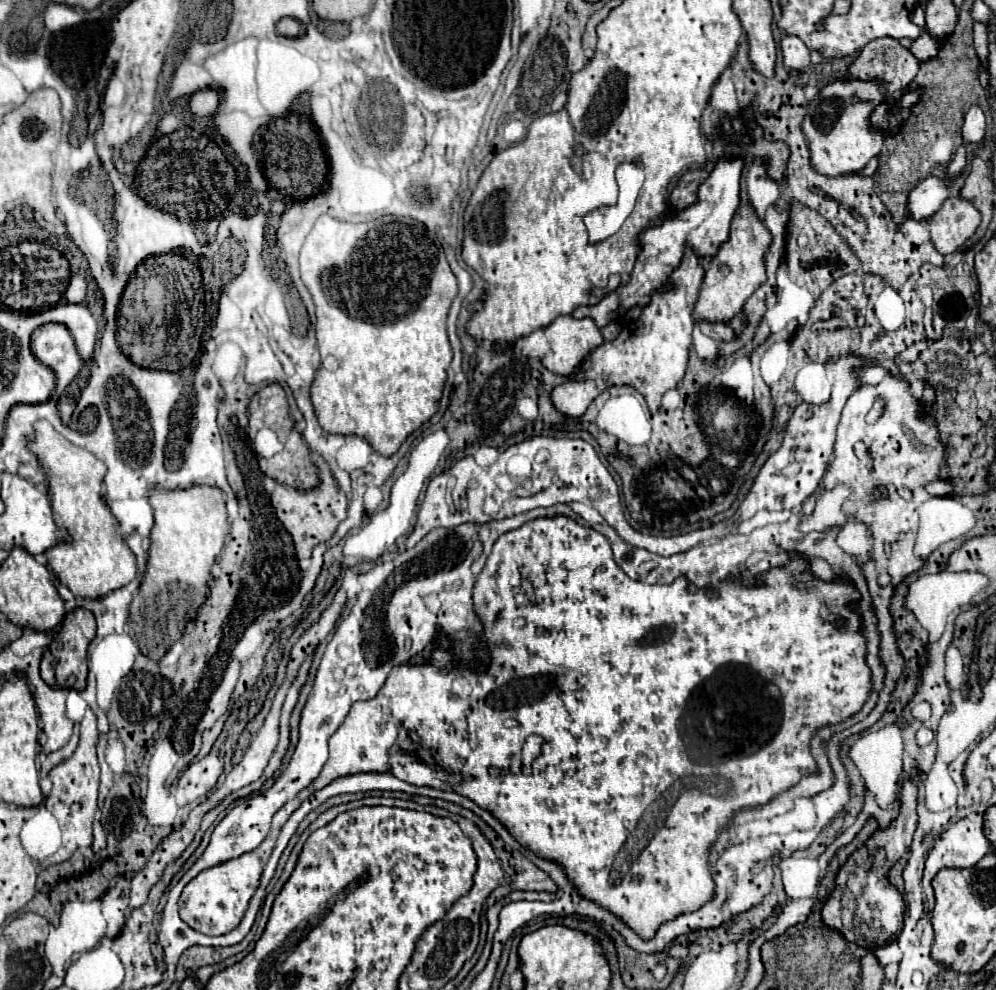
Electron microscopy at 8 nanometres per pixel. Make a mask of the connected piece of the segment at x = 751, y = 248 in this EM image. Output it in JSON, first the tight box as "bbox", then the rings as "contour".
{"bbox":[694,176,772,322],"contour":[[[742,176],[740,184],[740,206],[732,218],[730,226],[730,238],[720,244],[716,256],[712,256],[704,282],[700,286],[700,298],[694,308],[694,320],[702,322],[730,322],[736,314],[742,312],[744,302],[766,282],[766,254],[772,244],[772,236],[768,228],[758,220],[756,210],[752,208],[748,194],[746,194],[746,184]]]}

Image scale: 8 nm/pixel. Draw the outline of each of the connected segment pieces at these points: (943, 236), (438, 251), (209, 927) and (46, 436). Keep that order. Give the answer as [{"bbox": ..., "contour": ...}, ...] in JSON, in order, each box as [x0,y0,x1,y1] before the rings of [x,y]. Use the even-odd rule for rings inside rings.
[{"bbox":[928,196,980,254],"contour":[[[960,196],[948,198],[940,210],[928,218],[932,244],[940,254],[956,252],[980,226],[980,212]]]},{"bbox":[300,214,458,456],"contour":[[[324,214],[316,220],[312,232],[308,234],[308,238],[302,246],[300,272],[302,272],[302,282],[306,284],[312,300],[314,300],[314,306],[316,306],[316,336],[318,336],[318,350],[320,350],[322,362],[320,362],[320,368],[312,382],[310,396],[312,396],[312,404],[314,404],[318,422],[330,434],[362,436],[370,442],[370,446],[376,452],[380,452],[382,456],[392,456],[414,430],[418,430],[424,422],[428,422],[436,414],[438,402],[442,396],[442,388],[446,382],[446,370],[452,362],[452,348],[450,348],[450,342],[446,336],[446,316],[448,316],[448,308],[450,308],[452,300],[458,294],[458,284],[446,262],[444,248],[434,232],[428,232],[428,228],[422,222],[412,220],[412,218],[382,216],[382,218],[376,218],[370,222],[350,224],[350,222],[342,222],[342,220],[336,220],[328,214]]]},{"bbox":[178,516,870,936],"contour":[[[566,516],[536,518],[536,520],[526,522],[522,528],[518,528],[514,532],[502,534],[494,544],[492,554],[488,556],[486,566],[480,572],[476,586],[474,586],[474,594],[472,594],[474,606],[478,608],[478,614],[482,616],[482,622],[486,624],[484,636],[486,636],[490,658],[492,658],[486,672],[474,674],[466,668],[458,668],[458,670],[446,674],[434,666],[422,664],[430,658],[430,650],[434,646],[450,648],[450,642],[446,642],[446,638],[440,638],[438,642],[430,644],[430,648],[426,648],[426,652],[418,654],[412,662],[408,662],[404,666],[396,666],[390,672],[386,684],[382,686],[382,690],[378,692],[376,698],[352,704],[348,716],[344,718],[340,728],[328,740],[330,758],[324,764],[320,776],[274,814],[272,828],[270,828],[266,840],[256,850],[246,852],[238,858],[226,860],[214,868],[208,868],[206,872],[200,872],[194,880],[190,880],[186,884],[186,888],[182,890],[180,902],[178,902],[180,918],[190,928],[194,928],[202,934],[208,934],[208,936],[222,936],[222,934],[232,932],[240,924],[240,920],[248,908],[248,902],[260,884],[262,870],[264,870],[264,866],[272,854],[272,848],[276,844],[276,838],[278,838],[282,826],[286,824],[286,820],[290,818],[290,814],[310,794],[328,786],[336,778],[352,776],[352,774],[366,774],[366,772],[380,772],[380,774],[392,774],[392,776],[396,776],[408,784],[414,784],[414,786],[432,786],[432,788],[450,788],[450,790],[456,788],[458,792],[464,792],[464,794],[468,792],[468,798],[472,802],[476,802],[480,808],[486,808],[488,812],[492,812],[512,832],[512,836],[520,844],[528,846],[534,854],[538,854],[542,858],[558,860],[564,866],[564,870],[568,872],[568,876],[574,882],[574,886],[578,888],[578,892],[582,892],[582,896],[590,896],[590,900],[602,904],[602,908],[610,908],[610,912],[614,912],[618,918],[626,920],[626,924],[630,924],[630,928],[634,928],[634,932],[638,932],[638,936],[654,936],[654,932],[658,930],[658,924],[662,924],[662,920],[670,920],[682,912],[698,910],[702,904],[706,904],[706,900],[710,900],[710,896],[714,892],[714,882],[706,870],[706,852],[708,852],[710,844],[714,842],[716,834],[720,832],[720,828],[732,820],[732,814],[740,808],[746,808],[746,806],[766,804],[774,794],[788,790],[802,776],[814,772],[816,762],[808,750],[812,734],[824,724],[838,724],[838,722],[846,720],[848,716],[856,714],[868,698],[870,668],[864,662],[866,640],[860,634],[858,614],[854,614],[848,608],[848,604],[856,602],[860,598],[860,594],[844,582],[822,582],[818,576],[812,574],[810,564],[806,560],[800,560],[794,552],[790,552],[790,558],[792,558],[792,562],[786,568],[774,568],[762,576],[764,586],[744,588],[744,586],[734,584],[734,582],[724,582],[712,590],[714,592],[712,598],[706,598],[706,590],[698,590],[694,594],[688,592],[684,578],[678,578],[666,586],[630,580],[614,562],[610,542],[600,532],[586,528],[586,526],[574,522]],[[522,578],[530,578],[530,596],[528,596],[526,588],[522,586]],[[770,676],[774,676],[774,684],[782,692],[782,726],[780,726],[778,734],[770,740],[770,744],[762,744],[762,748],[750,756],[726,756],[726,744],[730,744],[730,728],[734,728],[734,724],[738,724],[738,712],[746,712],[746,708],[750,708],[750,704],[754,704],[754,692],[758,692],[758,684],[762,684],[762,680],[766,680],[766,684],[770,684]],[[686,700],[688,700],[688,736],[684,736]],[[506,718],[512,718],[518,724],[504,726]],[[400,730],[406,730],[406,734],[412,738],[412,742],[416,742],[420,748],[428,750],[434,756],[436,764],[440,768],[444,768],[444,772],[448,770],[450,774],[454,774],[456,778],[450,782],[440,782],[436,778],[436,768],[432,768],[426,762],[420,762],[416,756],[408,754],[408,746],[402,744]],[[620,848],[622,848],[622,866],[616,866],[614,860],[616,860]]]},{"bbox":[30,420,138,598],"contour":[[[38,420],[34,424],[34,440],[30,442],[30,450],[36,454],[44,480],[48,482],[54,522],[56,526],[66,528],[72,536],[72,542],[58,542],[44,552],[48,566],[60,584],[68,586],[74,596],[82,598],[100,598],[130,584],[138,574],[138,566],[134,552],[118,534],[116,518],[102,496],[106,464],[92,452],[68,442],[46,420]]]}]

